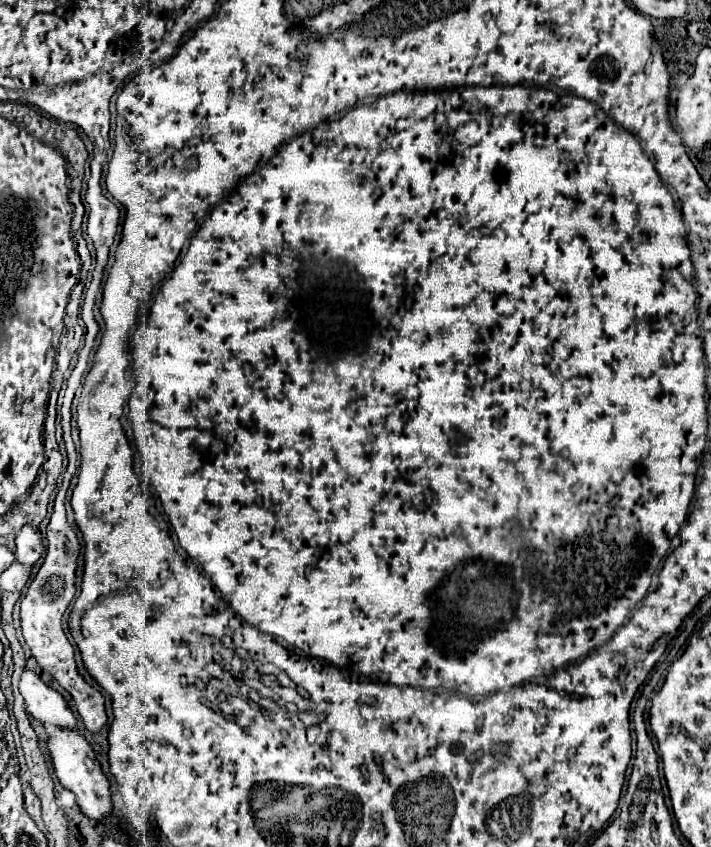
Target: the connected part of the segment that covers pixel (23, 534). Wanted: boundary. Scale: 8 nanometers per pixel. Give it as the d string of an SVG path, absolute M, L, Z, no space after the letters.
M23 526L15 538L15 560L23 566L33 566L43 552L41 538L31 526Z

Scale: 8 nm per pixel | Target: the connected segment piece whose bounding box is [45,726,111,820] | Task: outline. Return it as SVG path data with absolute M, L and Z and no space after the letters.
M49 728L47 736L47 750L51 756L51 764L55 770L55 776L59 778L61 786L71 790L77 798L77 806L93 820L103 820L111 812L111 794L109 794L109 780L101 772L101 766L87 744L87 740L77 732L69 728Z

